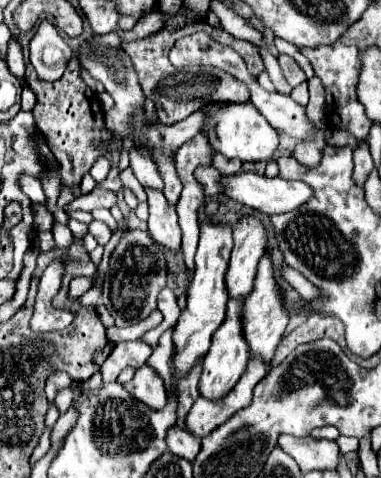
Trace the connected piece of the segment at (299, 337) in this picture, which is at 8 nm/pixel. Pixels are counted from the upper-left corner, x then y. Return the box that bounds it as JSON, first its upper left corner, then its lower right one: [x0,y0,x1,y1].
[272,313,346,365]

